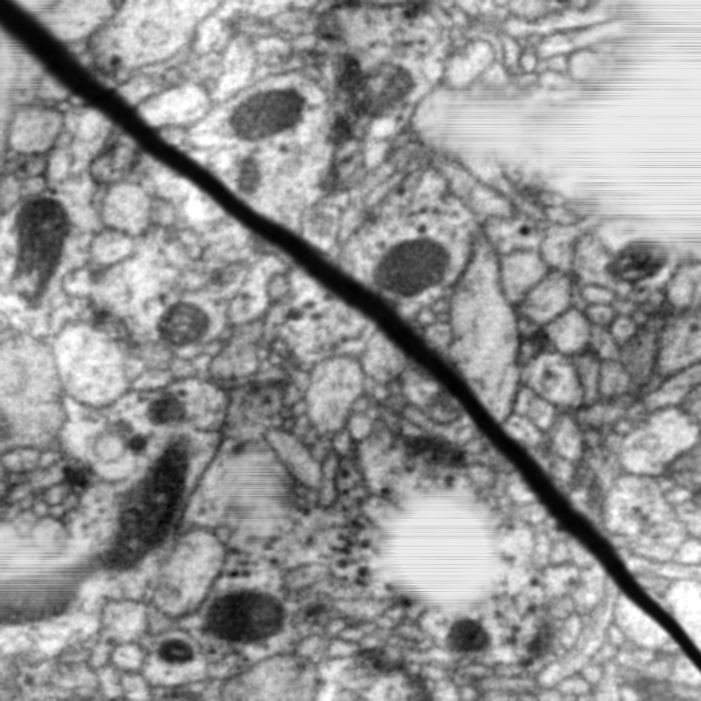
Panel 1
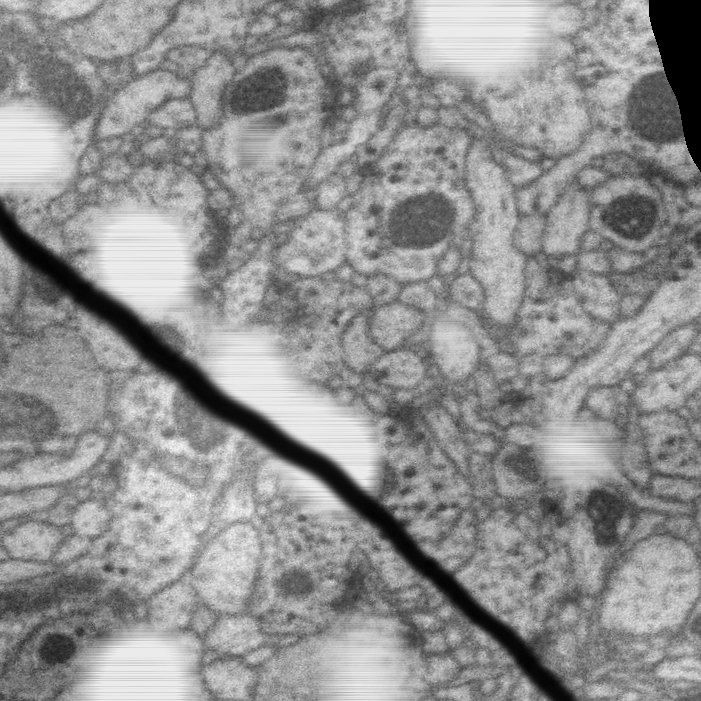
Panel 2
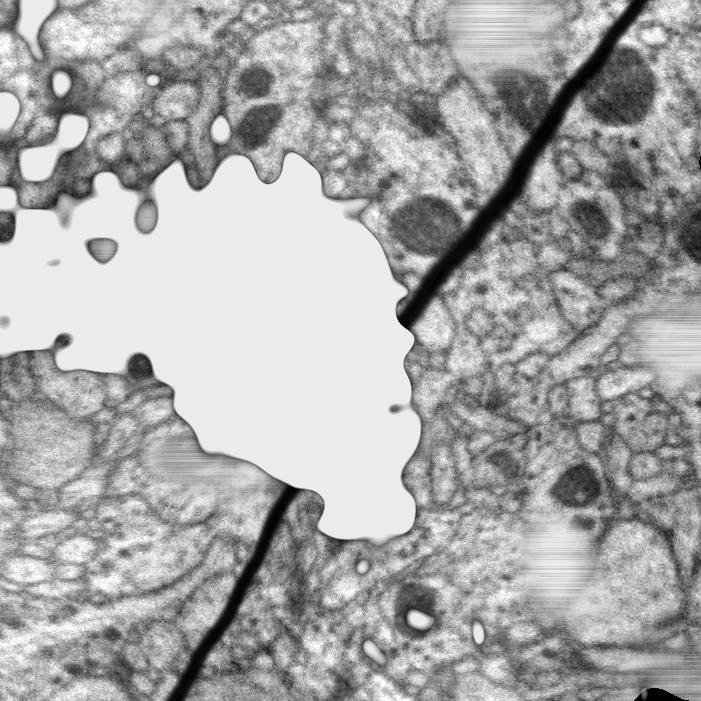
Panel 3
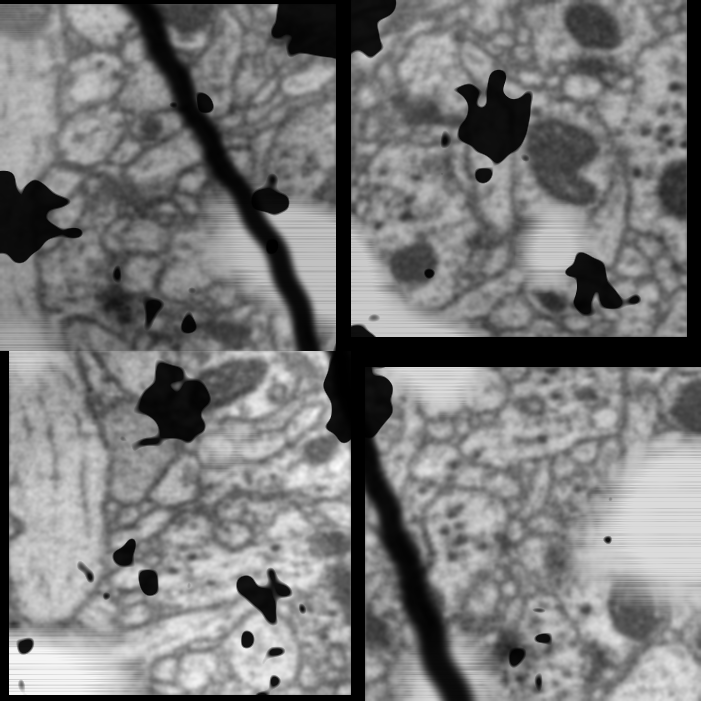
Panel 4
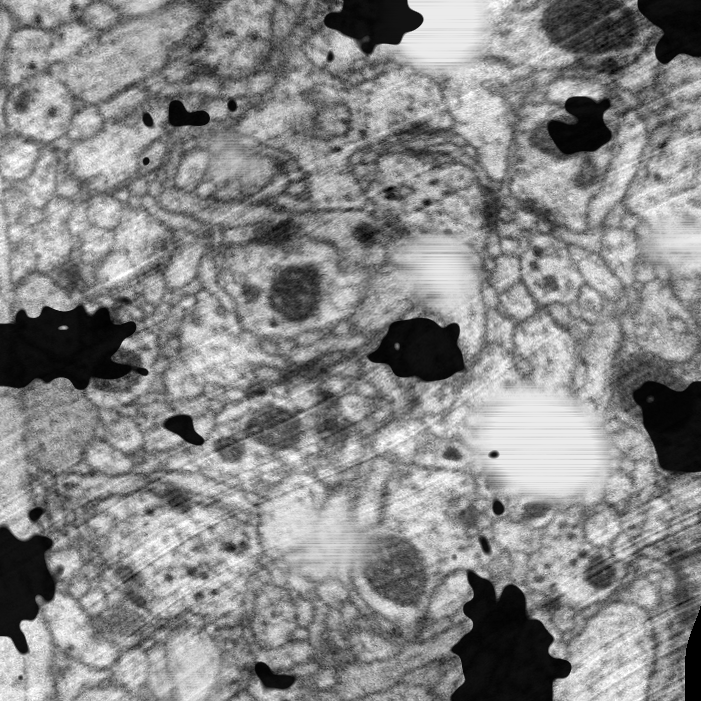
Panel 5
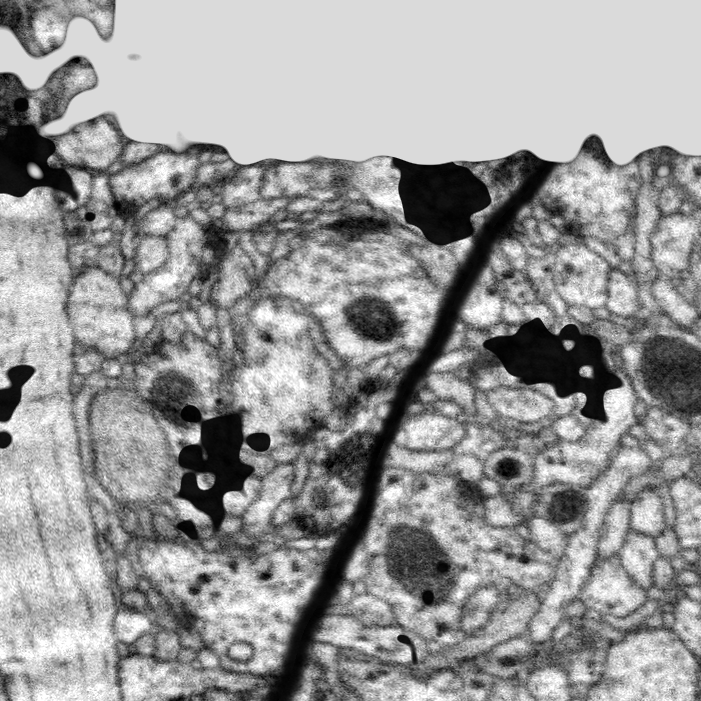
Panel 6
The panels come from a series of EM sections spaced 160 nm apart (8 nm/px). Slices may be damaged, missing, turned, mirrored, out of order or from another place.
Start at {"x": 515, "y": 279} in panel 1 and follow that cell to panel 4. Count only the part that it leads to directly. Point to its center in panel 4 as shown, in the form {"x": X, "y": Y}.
{"x": 514, "y": 314}

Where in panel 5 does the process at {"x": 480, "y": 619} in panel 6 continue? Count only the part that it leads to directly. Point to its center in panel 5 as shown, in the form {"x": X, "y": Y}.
{"x": 449, "y": 598}

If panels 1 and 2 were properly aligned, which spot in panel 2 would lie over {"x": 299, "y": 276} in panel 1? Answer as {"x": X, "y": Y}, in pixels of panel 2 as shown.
{"x": 266, "y": 298}

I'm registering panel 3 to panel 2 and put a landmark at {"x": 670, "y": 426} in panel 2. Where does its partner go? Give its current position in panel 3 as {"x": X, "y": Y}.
{"x": 643, "y": 406}

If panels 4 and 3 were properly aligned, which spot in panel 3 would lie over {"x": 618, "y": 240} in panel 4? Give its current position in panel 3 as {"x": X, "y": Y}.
{"x": 560, "y": 144}

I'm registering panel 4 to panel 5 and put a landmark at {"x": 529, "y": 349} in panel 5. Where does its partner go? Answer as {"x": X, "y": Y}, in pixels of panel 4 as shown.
{"x": 557, "y": 377}

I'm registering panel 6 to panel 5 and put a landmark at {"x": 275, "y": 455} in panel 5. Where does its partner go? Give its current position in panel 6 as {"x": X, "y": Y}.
{"x": 354, "y": 486}

